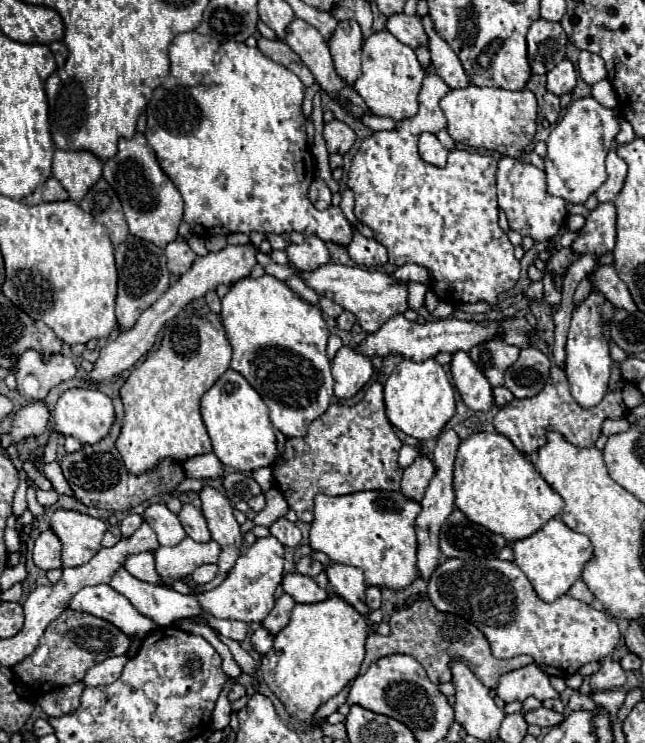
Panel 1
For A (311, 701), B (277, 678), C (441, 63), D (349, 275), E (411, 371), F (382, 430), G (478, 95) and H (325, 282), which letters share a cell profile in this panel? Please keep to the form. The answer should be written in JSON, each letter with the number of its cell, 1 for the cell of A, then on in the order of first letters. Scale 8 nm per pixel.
{"A":1,"B":1,"C":2,"D":3,"E":4,"F":5,"G":6,"H":3}

